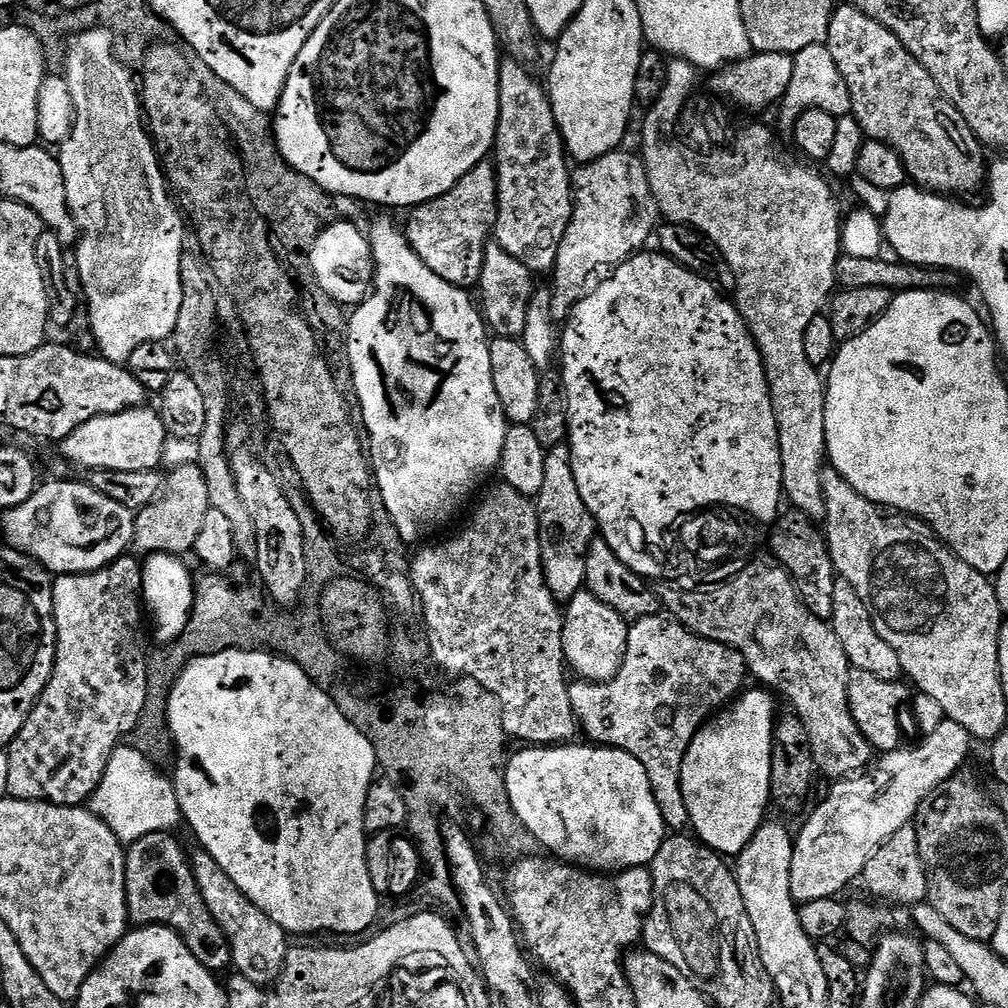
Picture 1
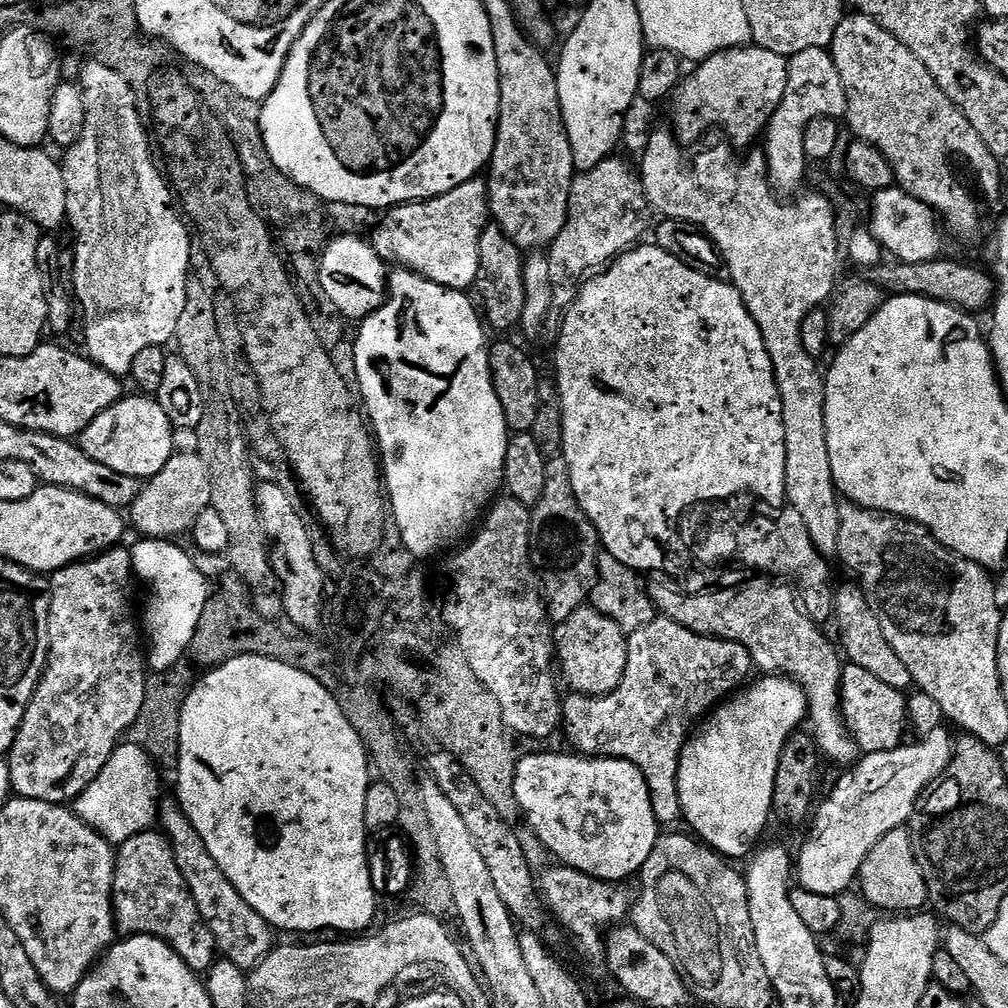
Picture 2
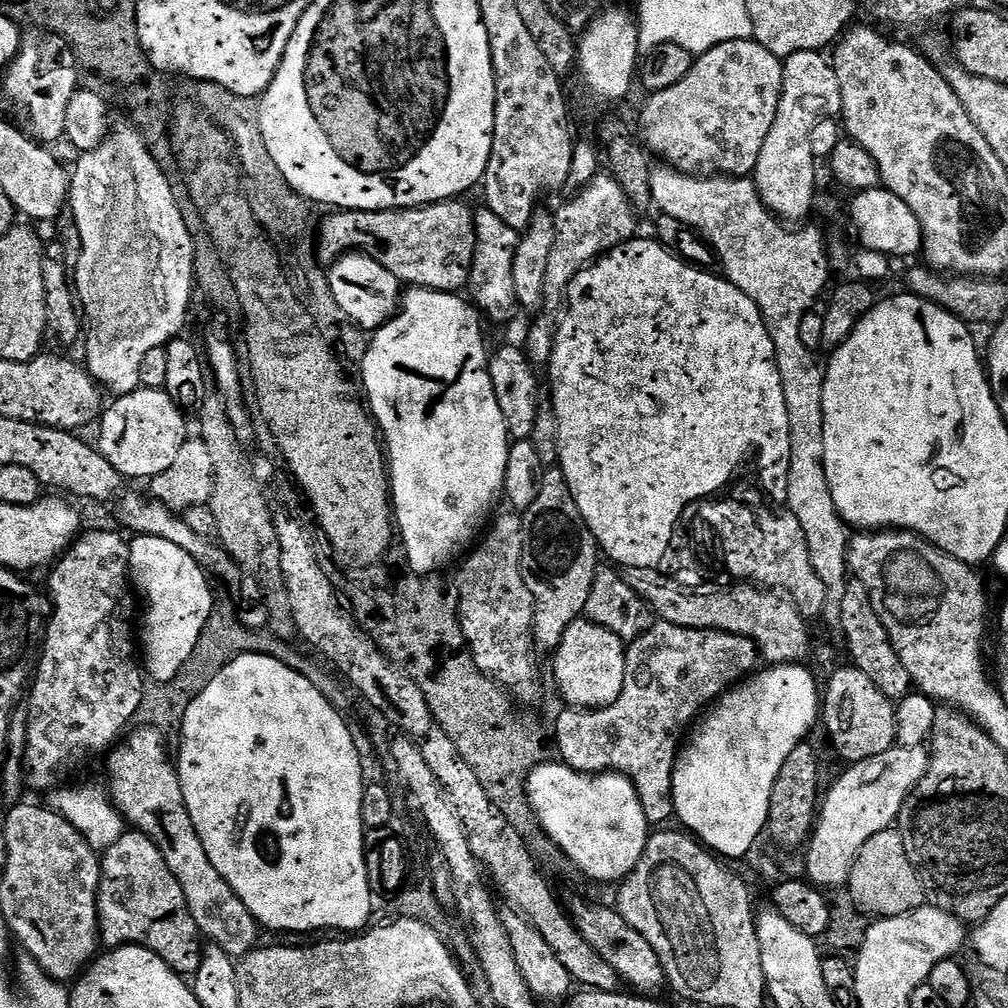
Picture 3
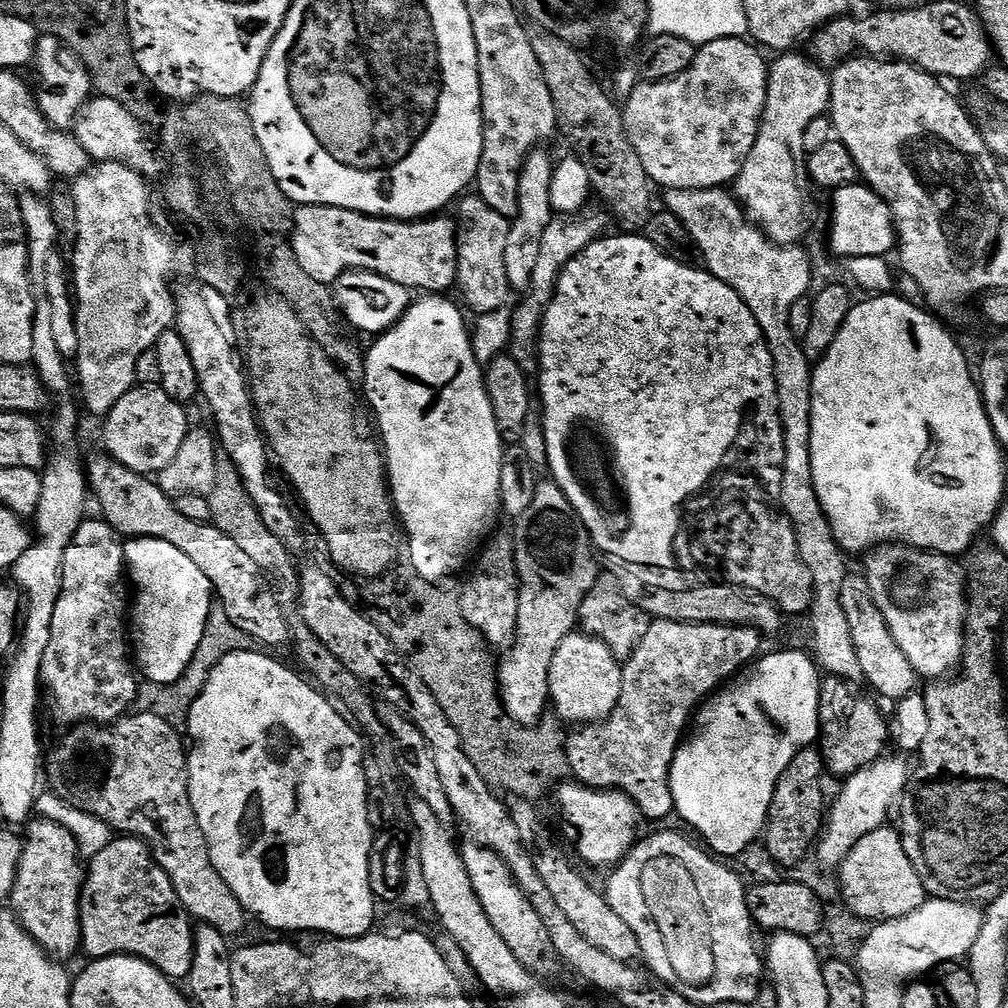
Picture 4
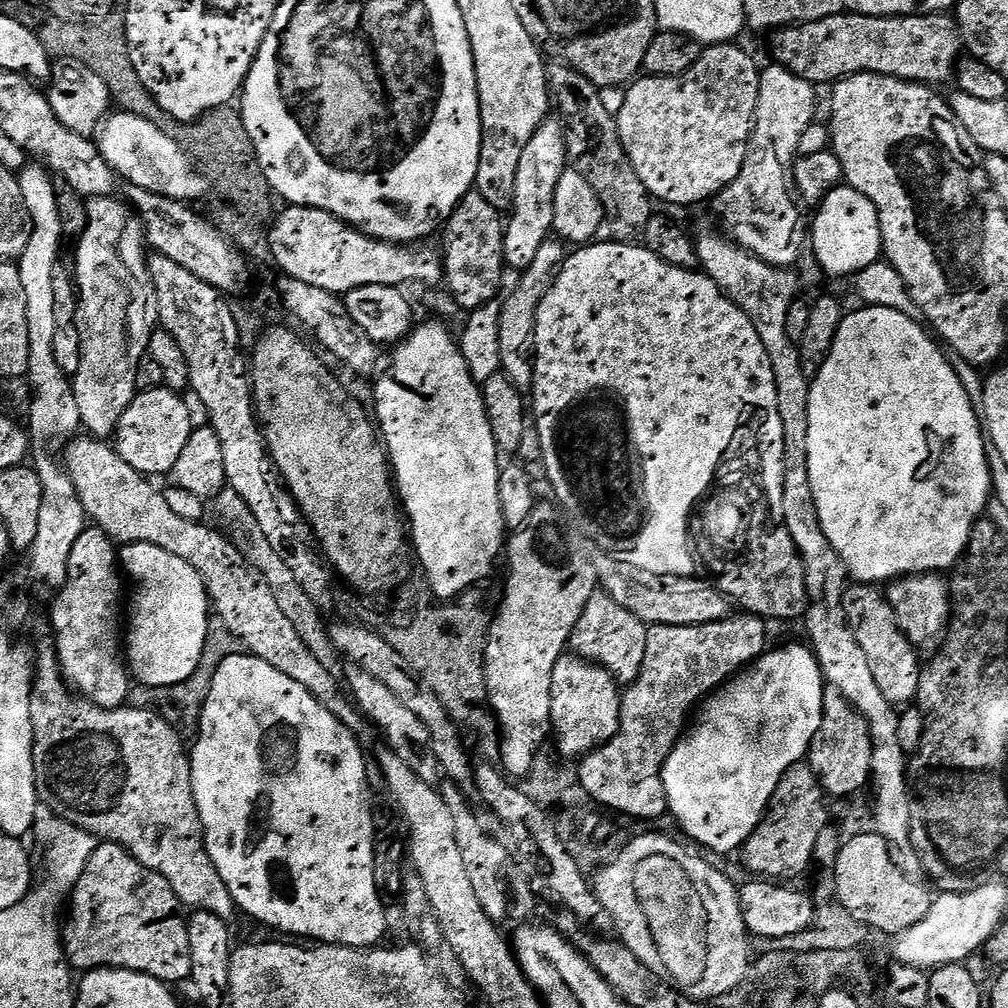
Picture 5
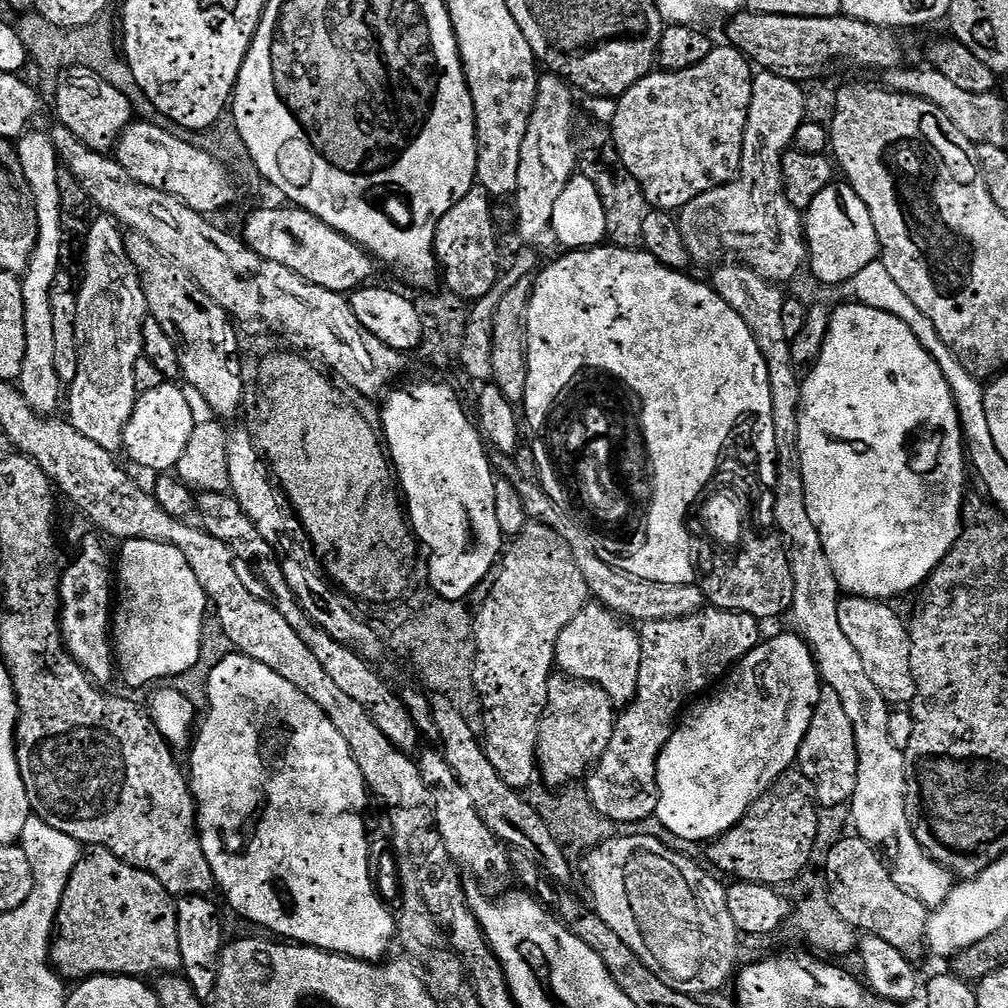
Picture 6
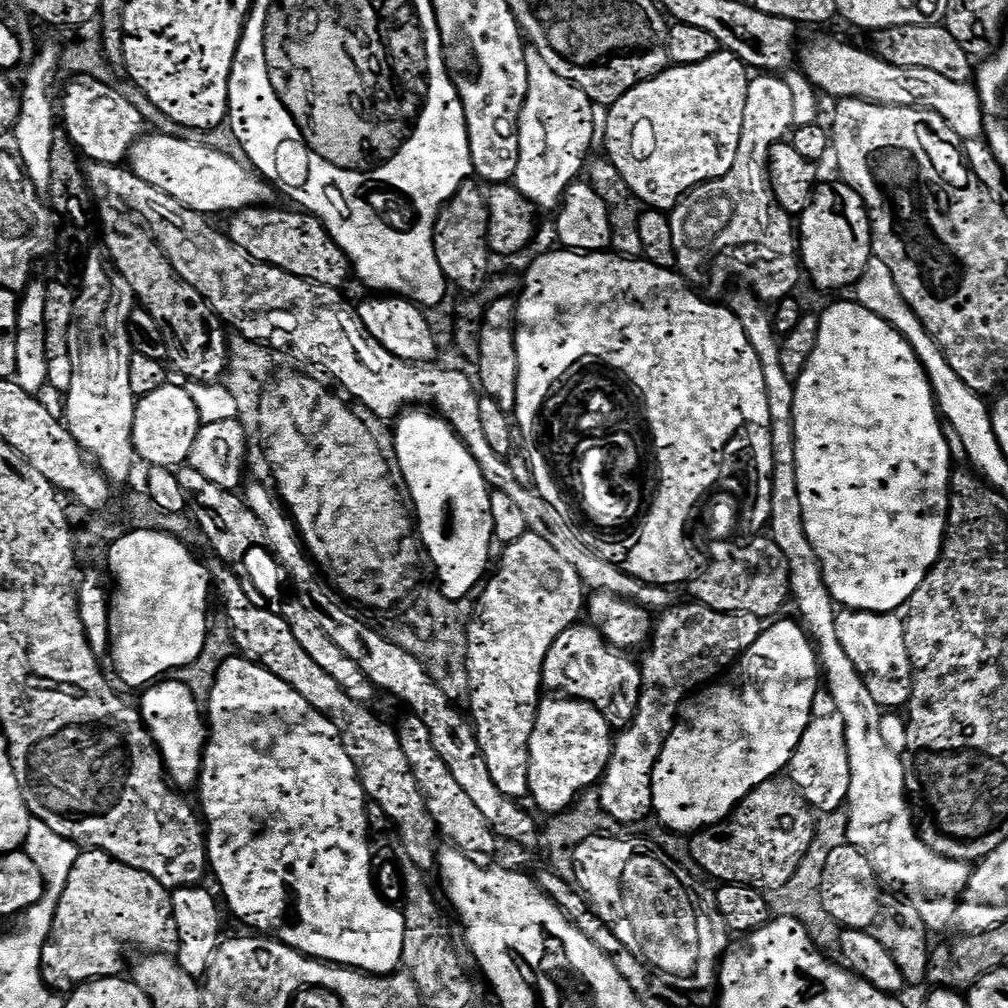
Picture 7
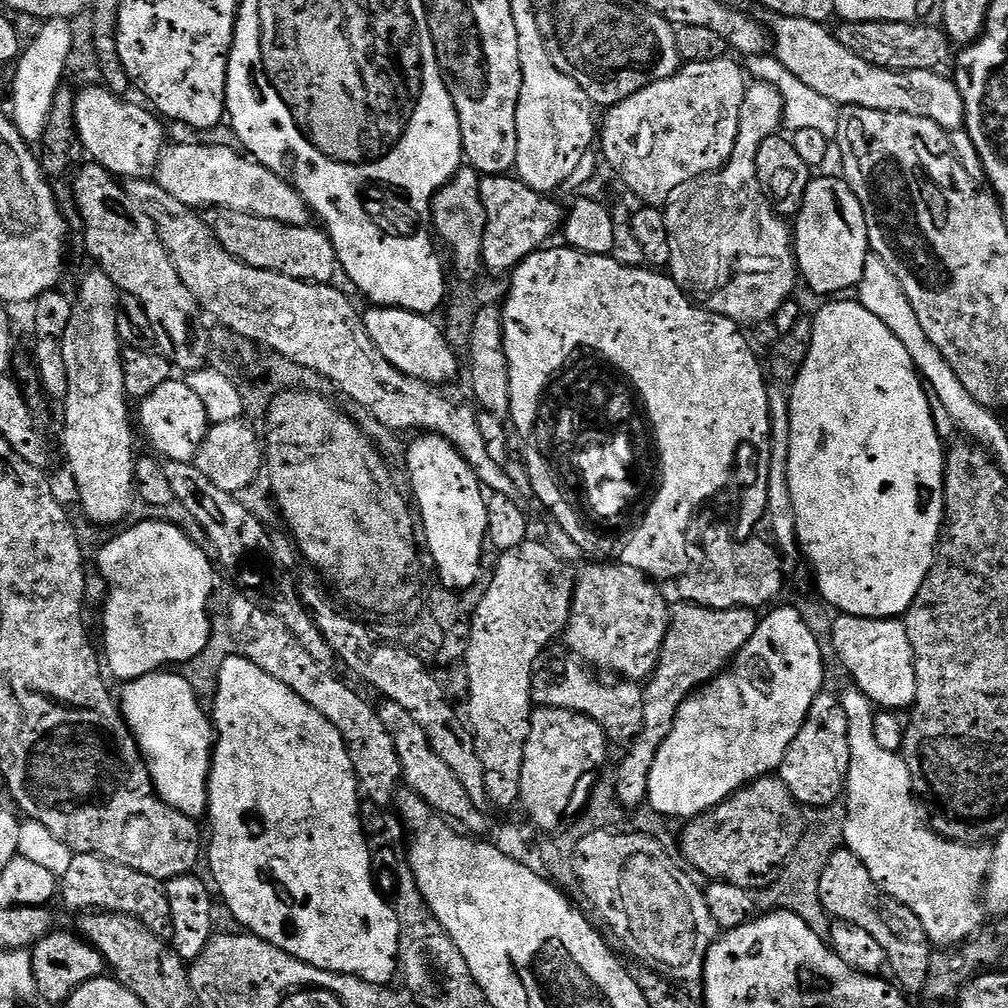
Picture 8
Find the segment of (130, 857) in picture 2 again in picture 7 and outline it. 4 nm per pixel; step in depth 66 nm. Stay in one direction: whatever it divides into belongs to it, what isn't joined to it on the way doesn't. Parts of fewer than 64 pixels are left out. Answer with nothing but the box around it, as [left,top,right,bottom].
[42,850,180,990]

